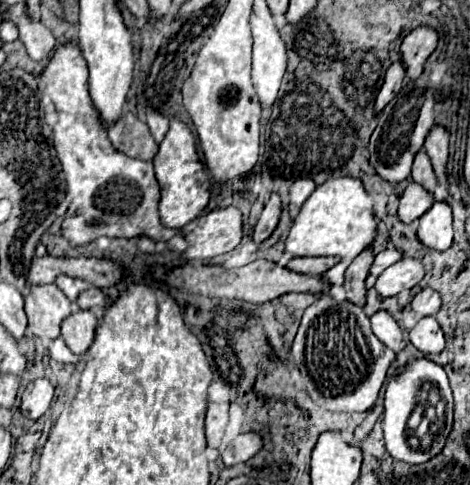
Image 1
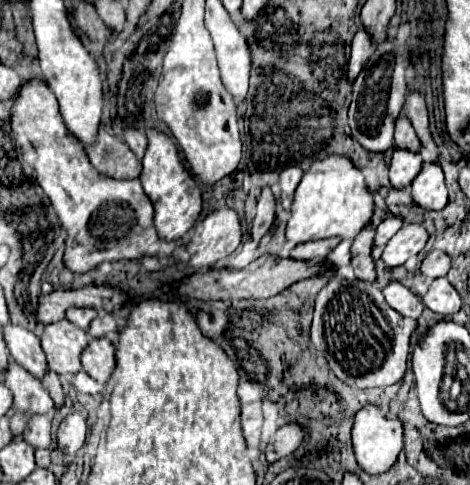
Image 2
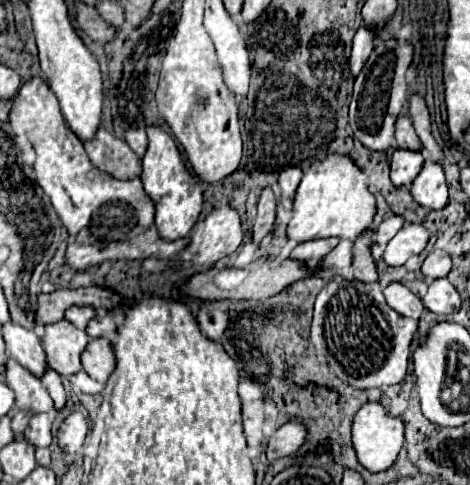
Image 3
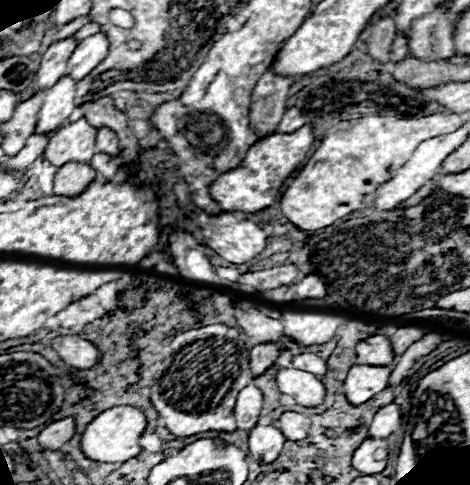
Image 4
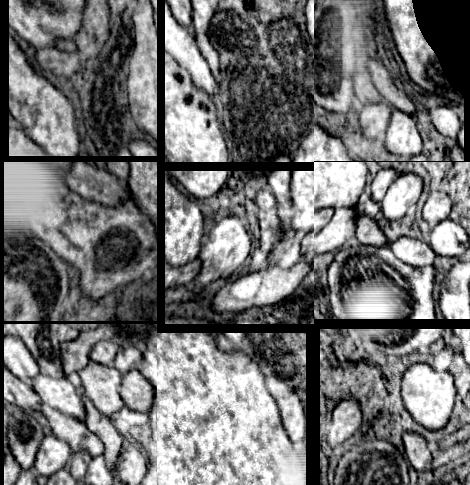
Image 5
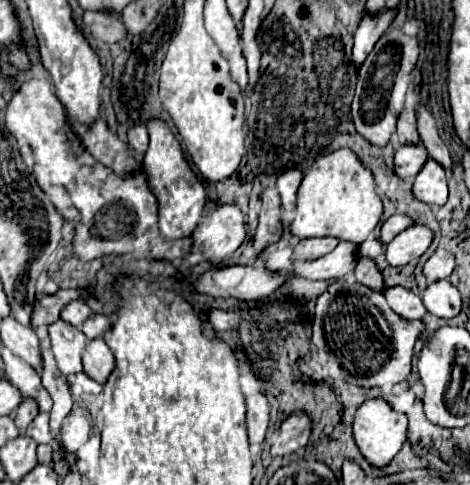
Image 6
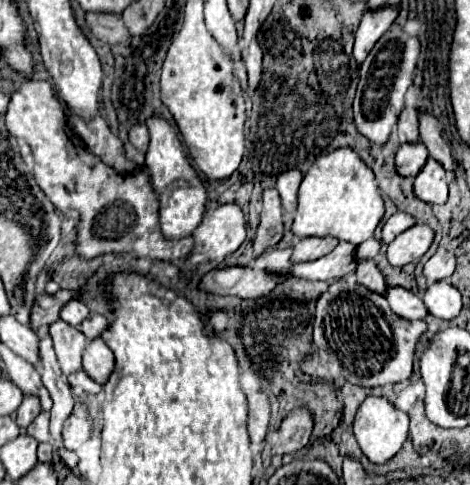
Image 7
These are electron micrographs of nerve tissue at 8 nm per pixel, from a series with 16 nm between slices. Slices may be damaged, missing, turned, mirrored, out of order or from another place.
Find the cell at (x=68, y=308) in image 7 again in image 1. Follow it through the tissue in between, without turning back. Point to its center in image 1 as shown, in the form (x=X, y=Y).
(x=71, y=287)

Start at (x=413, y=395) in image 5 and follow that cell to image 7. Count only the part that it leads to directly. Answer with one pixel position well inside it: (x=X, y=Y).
(x=381, y=430)

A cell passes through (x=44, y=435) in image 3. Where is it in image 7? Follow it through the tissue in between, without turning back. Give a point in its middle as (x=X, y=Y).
(x=39, y=429)

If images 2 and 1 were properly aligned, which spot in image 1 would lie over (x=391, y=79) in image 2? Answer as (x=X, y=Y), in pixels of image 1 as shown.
(x=420, y=112)

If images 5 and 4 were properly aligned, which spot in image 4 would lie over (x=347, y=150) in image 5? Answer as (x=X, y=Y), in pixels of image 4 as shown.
(x=343, y=328)

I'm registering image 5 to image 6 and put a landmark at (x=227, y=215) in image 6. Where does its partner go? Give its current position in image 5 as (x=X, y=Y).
(x=228, y=227)

